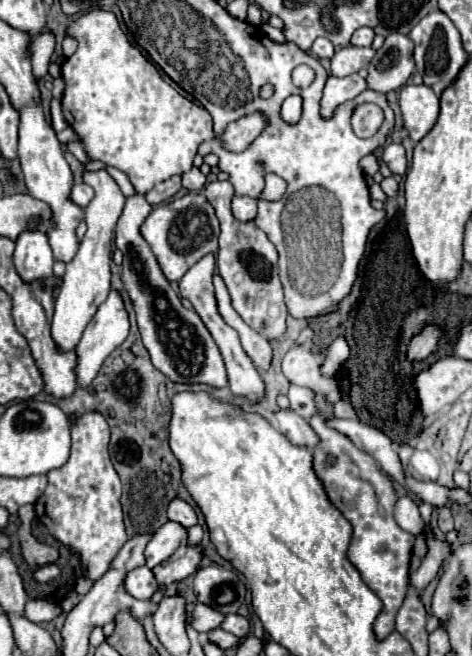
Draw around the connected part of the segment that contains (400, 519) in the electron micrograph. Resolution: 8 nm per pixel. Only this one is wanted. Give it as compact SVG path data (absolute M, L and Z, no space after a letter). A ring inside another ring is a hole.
M409 496L399 498L399 502L395 504L395 520L403 530L407 530L411 534L419 534L423 530L423 520L421 520L419 508Z

